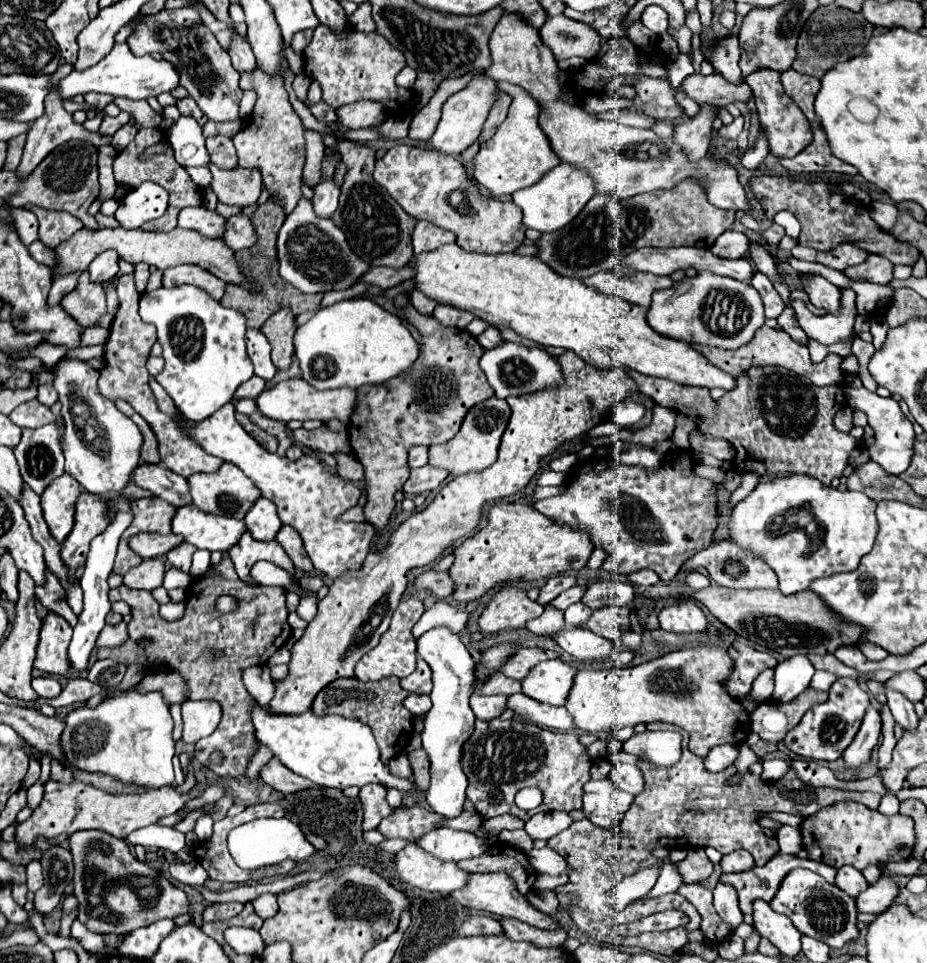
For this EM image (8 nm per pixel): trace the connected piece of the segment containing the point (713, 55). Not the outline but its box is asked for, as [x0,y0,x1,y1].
[701,36,743,84]

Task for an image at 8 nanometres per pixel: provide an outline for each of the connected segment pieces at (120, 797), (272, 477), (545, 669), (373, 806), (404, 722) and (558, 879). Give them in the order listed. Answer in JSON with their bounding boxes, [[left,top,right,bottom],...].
[[15,780,205,850],[151,378,375,580],[521,660,577,706],[359,784,393,830],[313,676,413,764],[533,876,567,890]]

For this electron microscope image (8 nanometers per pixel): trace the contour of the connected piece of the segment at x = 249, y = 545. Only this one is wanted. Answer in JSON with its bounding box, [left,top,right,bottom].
[227,532,295,584]

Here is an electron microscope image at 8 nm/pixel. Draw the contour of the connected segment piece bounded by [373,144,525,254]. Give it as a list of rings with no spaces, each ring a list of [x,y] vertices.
[[[397,144],[375,162],[373,176],[407,214],[451,230],[457,236],[455,242],[467,252],[515,252],[523,246],[525,226],[521,222],[521,210],[513,202],[481,196],[479,188],[467,178],[461,162],[449,154],[431,152],[415,144]]]

